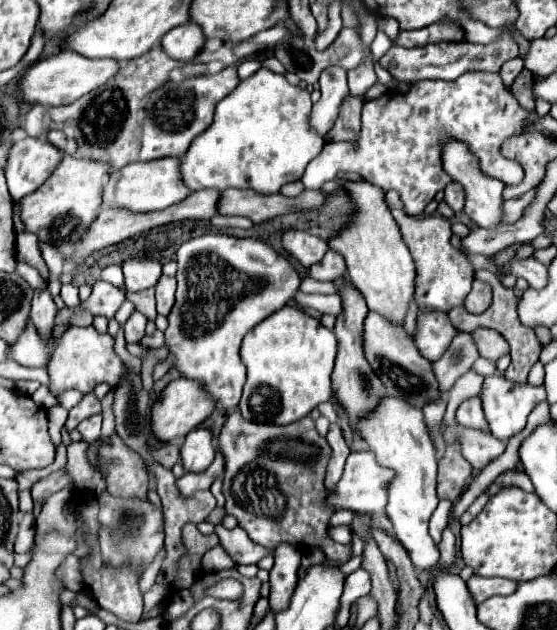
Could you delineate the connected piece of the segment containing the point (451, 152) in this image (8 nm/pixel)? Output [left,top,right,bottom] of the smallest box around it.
[443,140,503,228]

